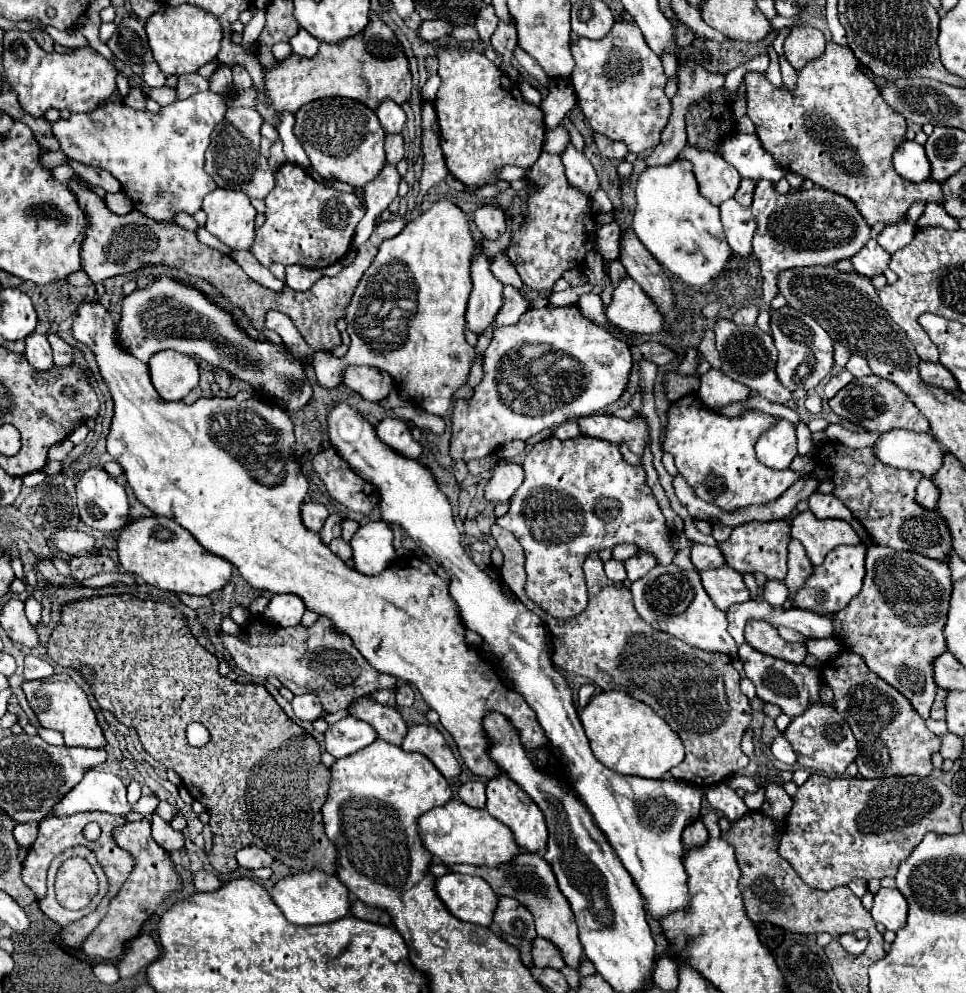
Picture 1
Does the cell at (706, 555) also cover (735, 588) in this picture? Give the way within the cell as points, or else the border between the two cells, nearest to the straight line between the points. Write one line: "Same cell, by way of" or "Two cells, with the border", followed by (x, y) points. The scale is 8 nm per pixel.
Two cells, with the border (700, 573), (708, 569), (715, 569), (726, 565)

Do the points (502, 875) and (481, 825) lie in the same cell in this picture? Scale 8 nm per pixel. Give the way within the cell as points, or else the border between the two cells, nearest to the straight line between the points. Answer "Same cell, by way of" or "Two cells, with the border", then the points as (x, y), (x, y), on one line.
Two cells, with the border (449, 867), (455, 864), (468, 864), (473, 866), (488, 866), (489, 868), (496, 868), (501, 864), (508, 864), (514, 857), (517, 857), (524, 851)

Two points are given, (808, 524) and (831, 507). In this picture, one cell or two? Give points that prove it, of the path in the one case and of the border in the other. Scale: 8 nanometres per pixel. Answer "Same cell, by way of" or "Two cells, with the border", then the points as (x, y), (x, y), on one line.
Two cells, with the border (808, 511), (813, 512), (821, 520), (839, 519), (849, 522), (853, 530), (860, 536), (861, 543)

